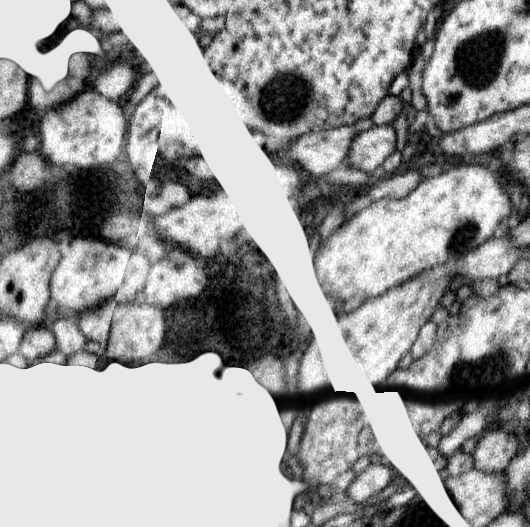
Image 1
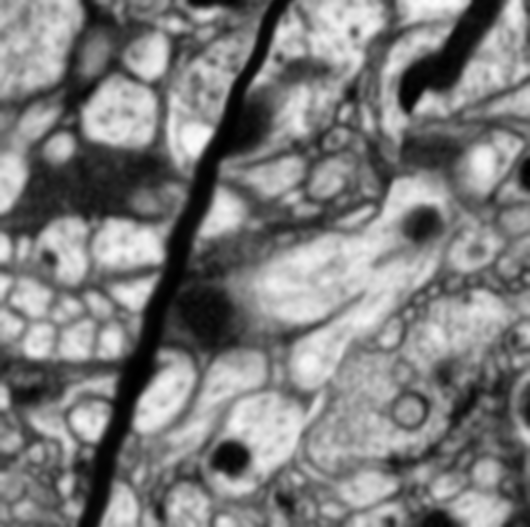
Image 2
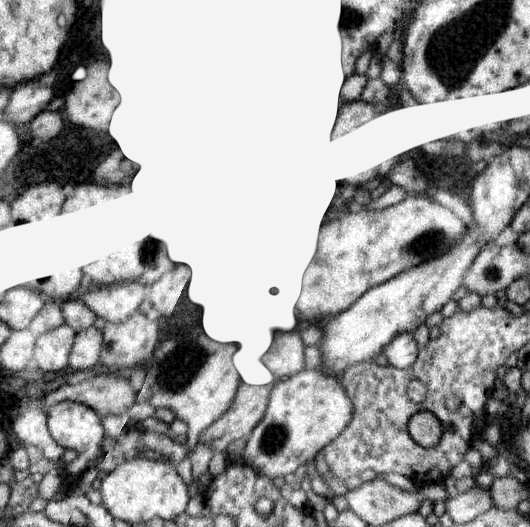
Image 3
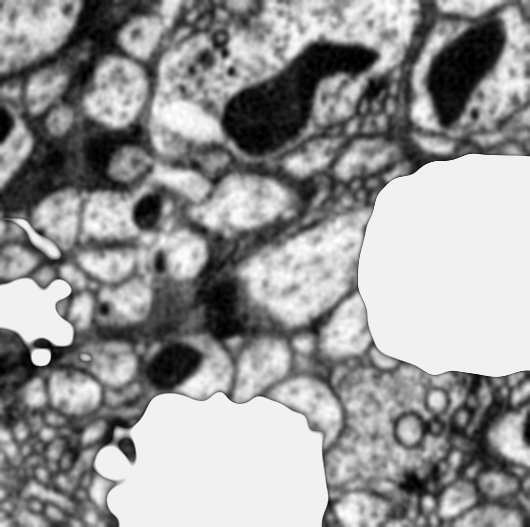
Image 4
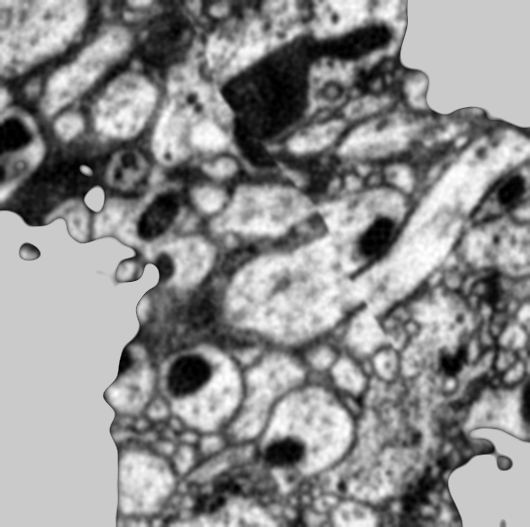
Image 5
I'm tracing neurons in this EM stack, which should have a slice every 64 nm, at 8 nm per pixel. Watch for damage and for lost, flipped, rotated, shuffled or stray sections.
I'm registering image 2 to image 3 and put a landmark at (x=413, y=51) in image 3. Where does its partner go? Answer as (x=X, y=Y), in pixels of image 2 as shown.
(x=388, y=94)

